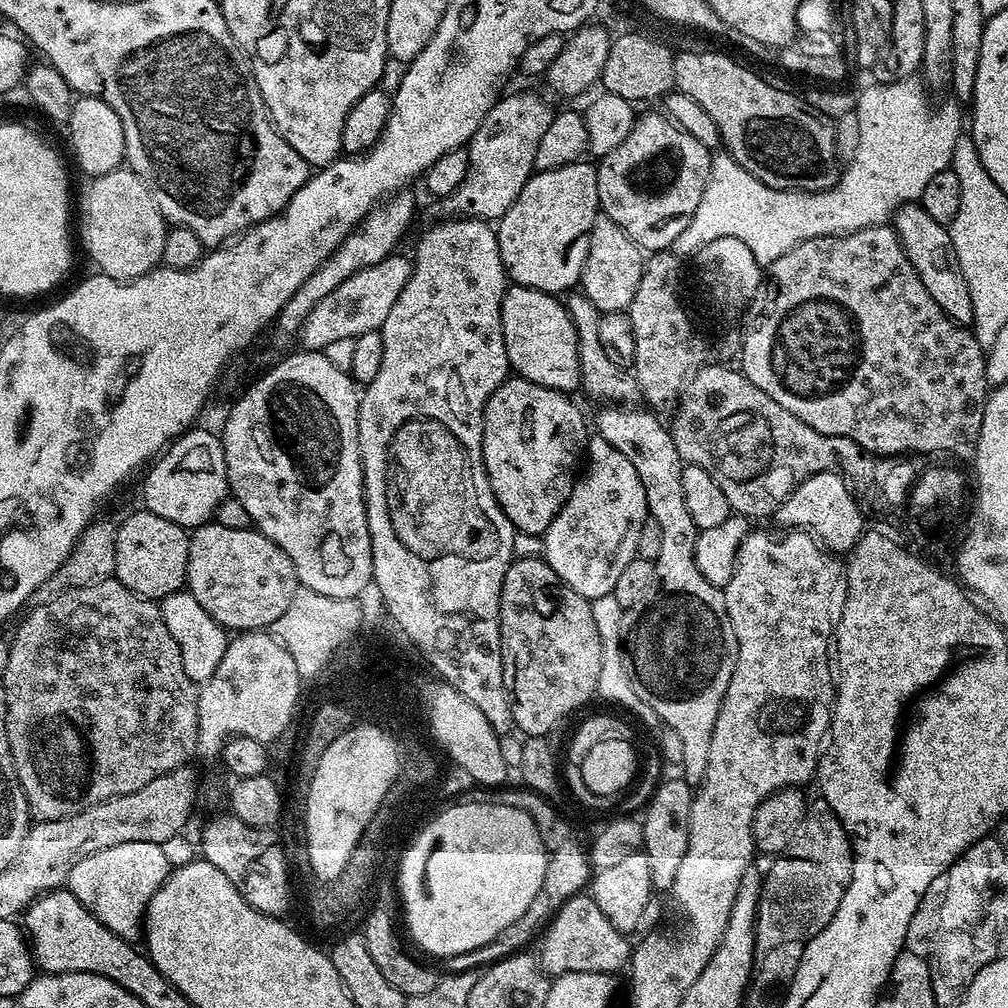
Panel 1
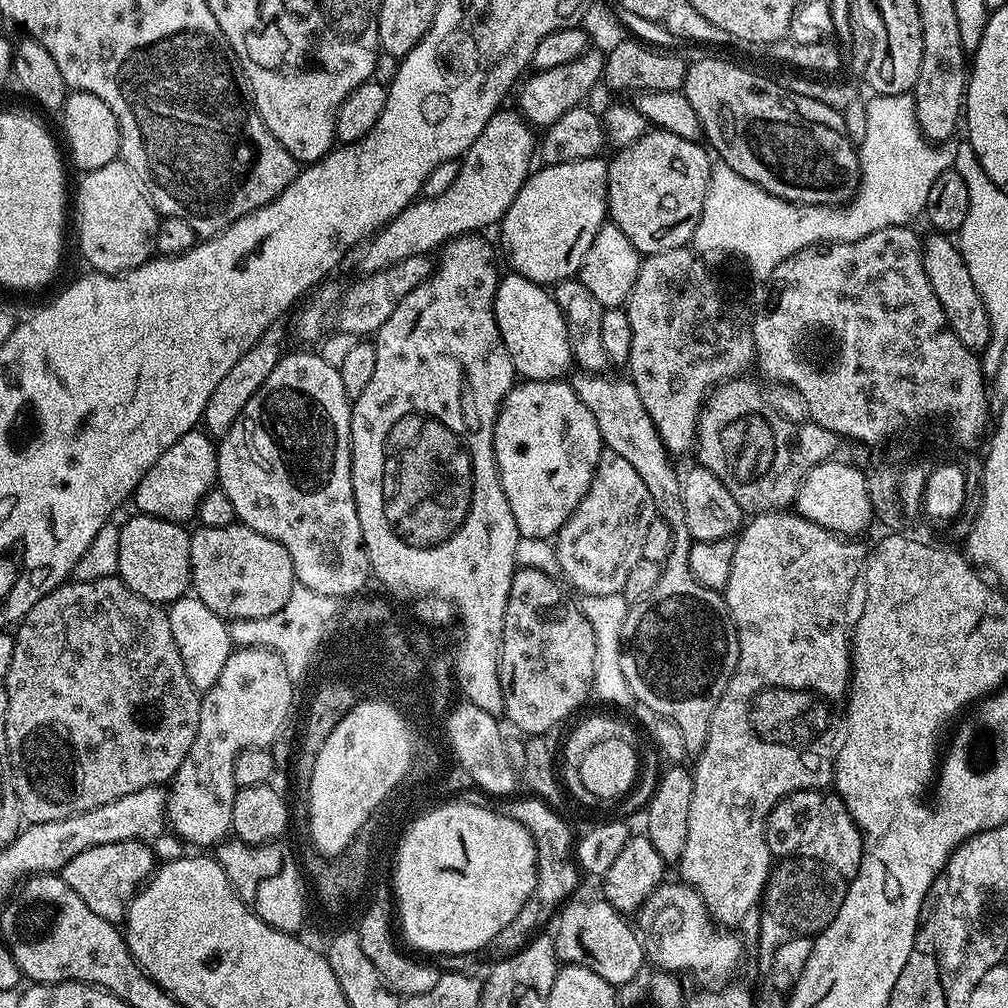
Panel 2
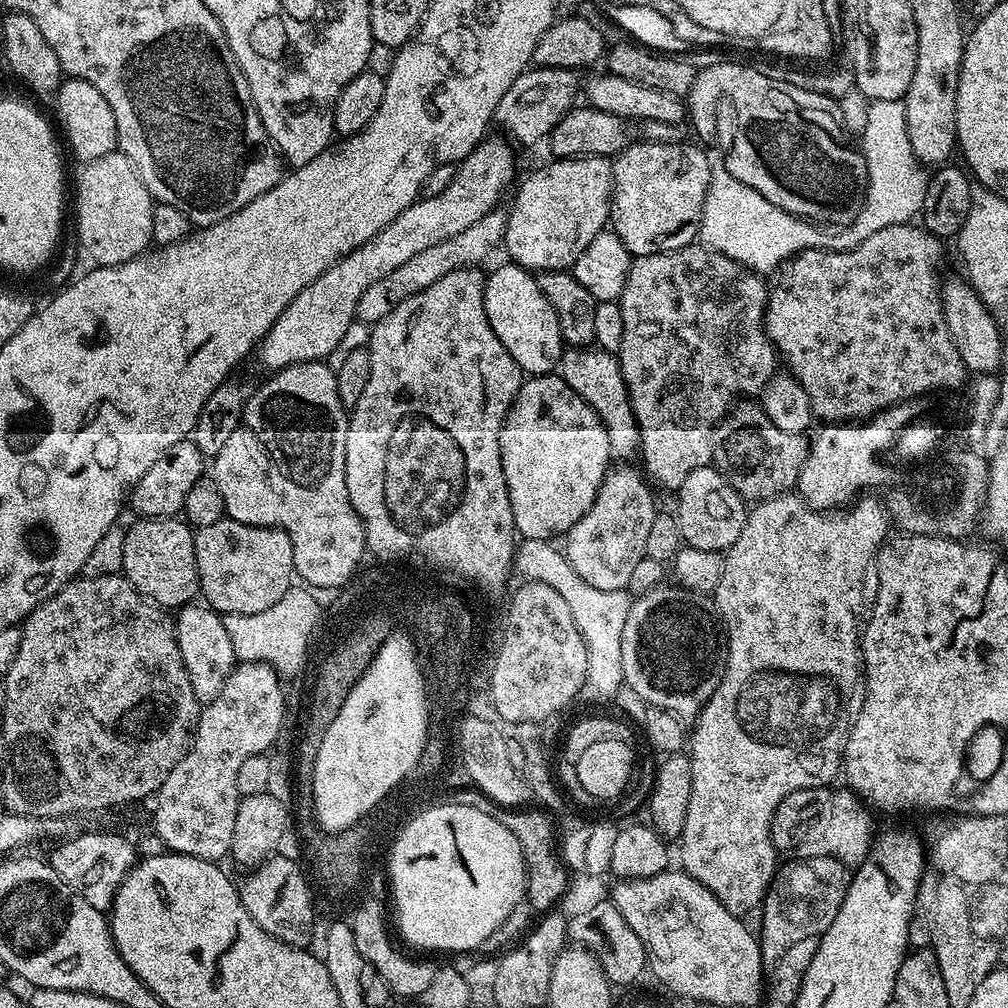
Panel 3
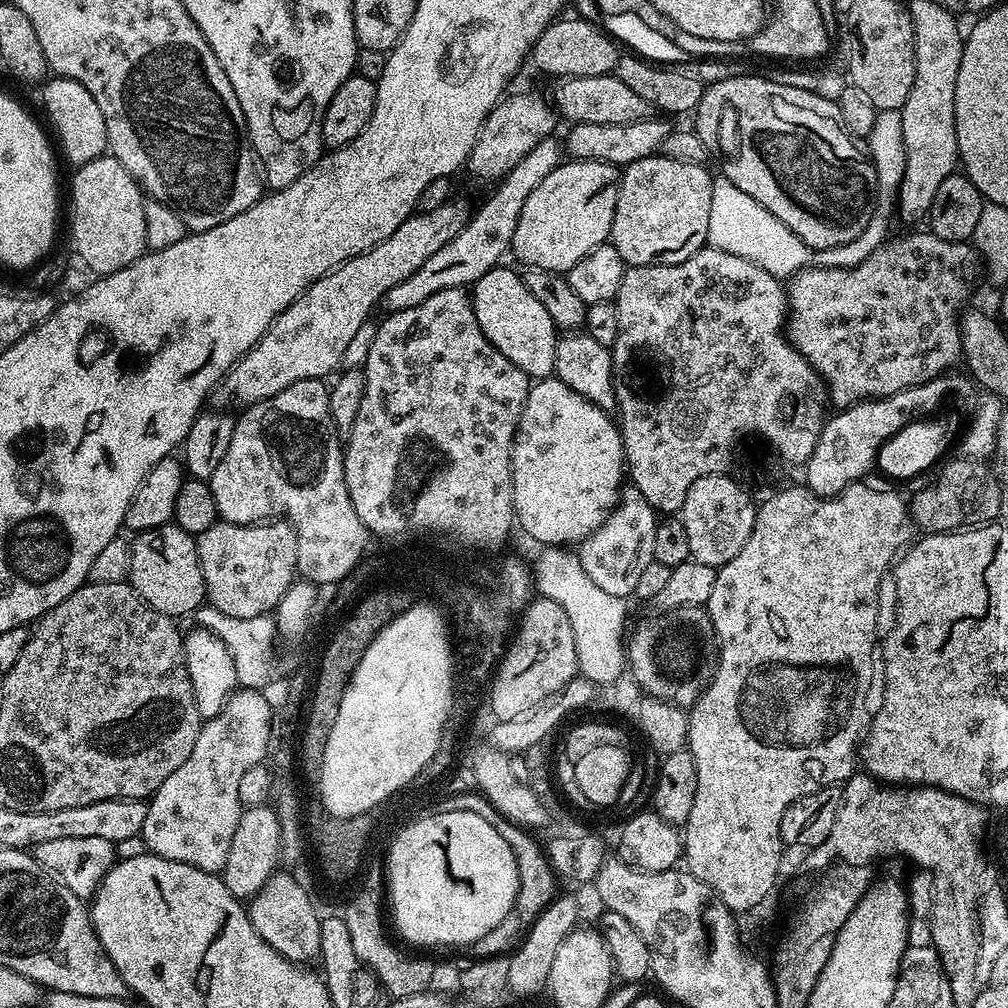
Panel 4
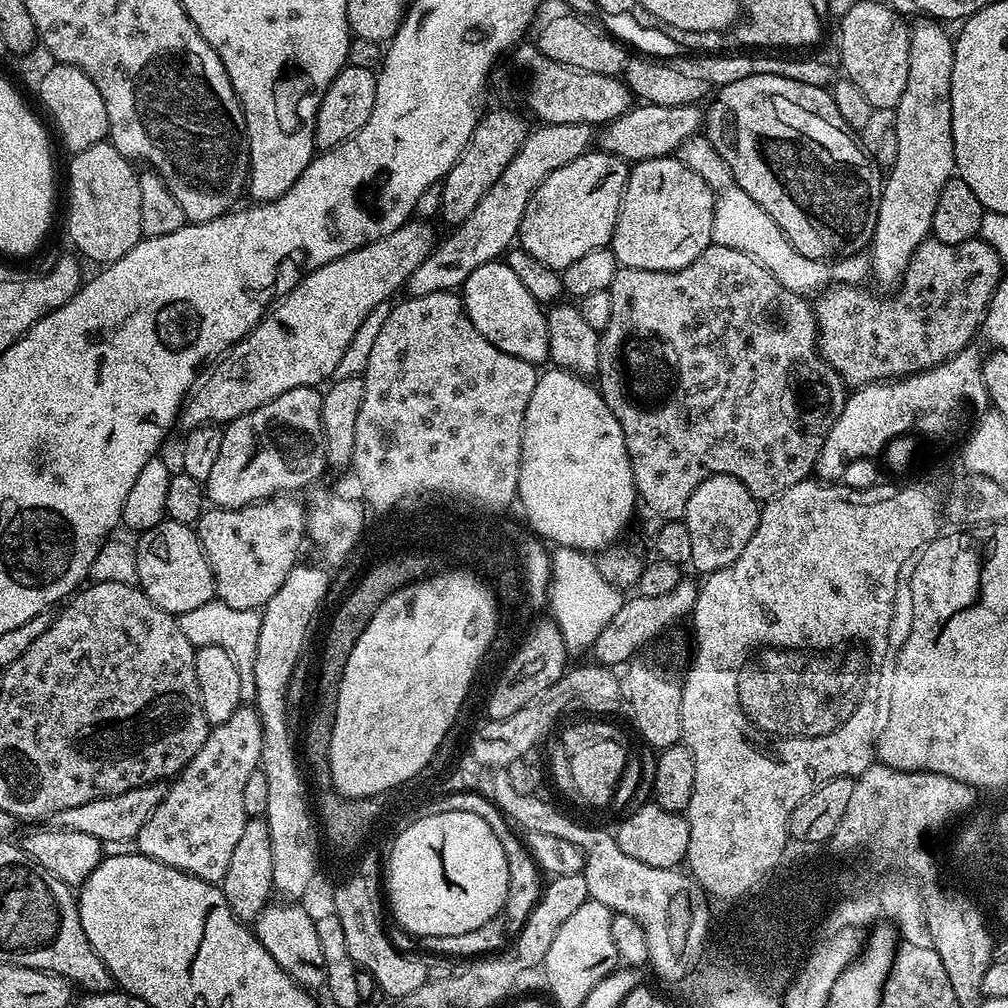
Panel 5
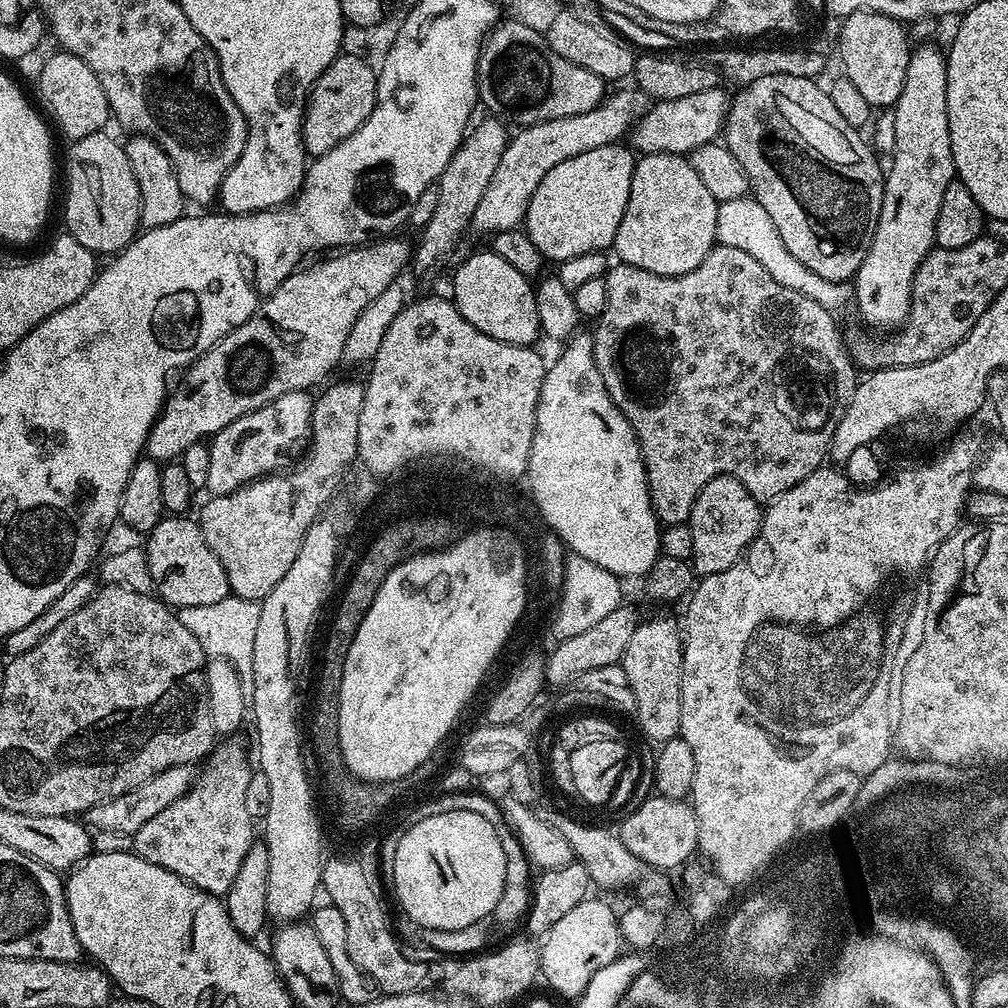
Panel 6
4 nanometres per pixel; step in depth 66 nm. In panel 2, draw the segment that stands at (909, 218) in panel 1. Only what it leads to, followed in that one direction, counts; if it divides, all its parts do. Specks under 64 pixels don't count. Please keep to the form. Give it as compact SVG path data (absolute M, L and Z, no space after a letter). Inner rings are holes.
M931 235L923 237L922 255L926 278L930 278L930 286L940 303L943 319L946 321L947 327L951 328L953 334L958 338L958 342L962 342L962 346L981 350L991 341L991 328L986 309L982 306L982 299L971 282L970 271L964 265L960 249L947 235Z

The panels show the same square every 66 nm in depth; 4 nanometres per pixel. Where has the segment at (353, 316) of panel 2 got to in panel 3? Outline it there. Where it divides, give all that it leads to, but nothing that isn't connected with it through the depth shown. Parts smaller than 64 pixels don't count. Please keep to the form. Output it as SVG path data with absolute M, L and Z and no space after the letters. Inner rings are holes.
M497 206L490 214L486 214L486 218L478 218L478 222L474 222L474 226L470 226L470 230L462 230L462 234L454 234L454 238L450 238L446 242L438 242L438 246L429 246L427 250L421 250L419 254L414 254L414 258L402 262L402 266L398 266L398 270L390 270L390 274L386 274L386 278L374 282L374 286L369 286L366 294L362 294L362 298L358 298L356 320L369 326L377 324L379 320L386 318L386 314L390 314L390 310L394 310L394 306L398 306L398 302L406 302L406 298L434 286L434 282L438 282L438 278L446 278L446 274L450 274L456 268L483 265L483 260L495 248L501 247L507 221L507 211L503 207Z

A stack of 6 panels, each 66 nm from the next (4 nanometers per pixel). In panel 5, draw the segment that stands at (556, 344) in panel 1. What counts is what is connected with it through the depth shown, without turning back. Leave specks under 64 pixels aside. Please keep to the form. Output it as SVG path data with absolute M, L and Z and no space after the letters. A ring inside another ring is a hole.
M491 260L478 266L478 270L474 270L462 285L462 299L470 322L474 322L478 334L482 334L486 342L514 358L522 358L537 366L549 359L545 309L536 301L534 294L522 286L518 274L510 270L507 262Z

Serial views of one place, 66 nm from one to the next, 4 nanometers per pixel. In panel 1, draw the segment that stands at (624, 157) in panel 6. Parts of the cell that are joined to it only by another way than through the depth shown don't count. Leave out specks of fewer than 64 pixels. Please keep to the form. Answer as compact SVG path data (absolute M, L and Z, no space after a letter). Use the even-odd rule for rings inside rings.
M584 163L567 164L558 170L533 171L531 178L522 186L522 194L518 194L516 201L495 225L498 250L513 285L549 294L567 293L579 285L590 246L590 233L596 217L602 212L596 177L597 165Z

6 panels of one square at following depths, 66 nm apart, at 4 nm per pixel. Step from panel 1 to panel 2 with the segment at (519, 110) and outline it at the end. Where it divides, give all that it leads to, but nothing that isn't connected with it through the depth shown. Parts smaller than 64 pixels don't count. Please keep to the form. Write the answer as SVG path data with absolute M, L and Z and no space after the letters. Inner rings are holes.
M519 111L496 112L459 161L458 178L450 185L450 190L417 199L367 241L363 271L377 272L402 262L402 258L435 253L457 236L479 233L484 230L480 228L491 224L492 227L499 225L533 171L532 156L534 160L537 148L537 133Z

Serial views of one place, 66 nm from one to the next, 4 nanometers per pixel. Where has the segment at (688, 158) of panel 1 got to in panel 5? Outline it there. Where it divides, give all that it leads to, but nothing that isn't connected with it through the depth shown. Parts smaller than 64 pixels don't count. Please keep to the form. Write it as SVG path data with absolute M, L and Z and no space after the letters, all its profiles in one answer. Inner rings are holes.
M675 155L635 161L628 169L628 181L620 198L620 213L612 231L610 247L617 265L659 272L677 272L690 266L690 262L694 262L694 258L698 258L698 254L712 243L715 205L713 189L708 188L706 182Z

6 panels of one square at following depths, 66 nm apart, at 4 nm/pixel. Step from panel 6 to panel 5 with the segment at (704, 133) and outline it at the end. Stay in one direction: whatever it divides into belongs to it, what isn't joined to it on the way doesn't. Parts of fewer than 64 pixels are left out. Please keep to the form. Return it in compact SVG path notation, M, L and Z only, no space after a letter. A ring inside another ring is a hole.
M641 103L609 124L603 125L598 132L599 151L609 152L629 162L662 158L675 153L686 138L697 135L704 123L704 112L700 104L683 104L682 106L658 106Z

